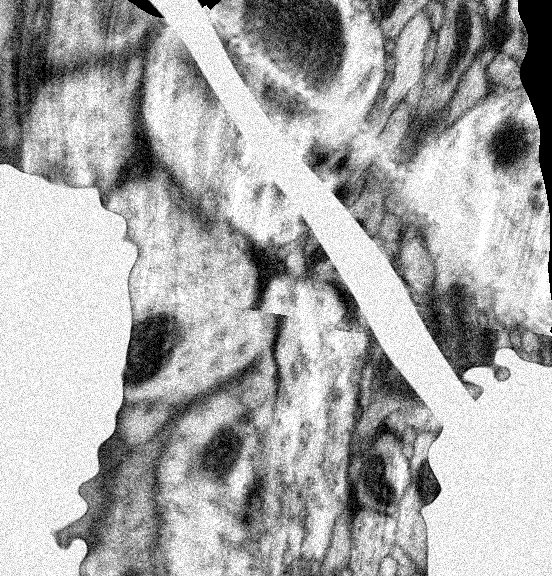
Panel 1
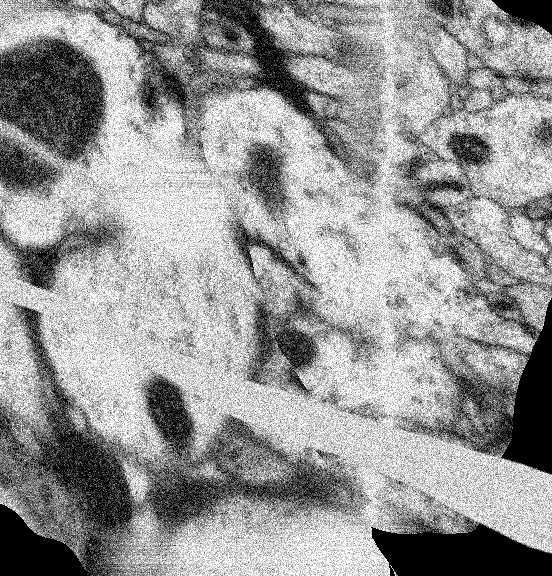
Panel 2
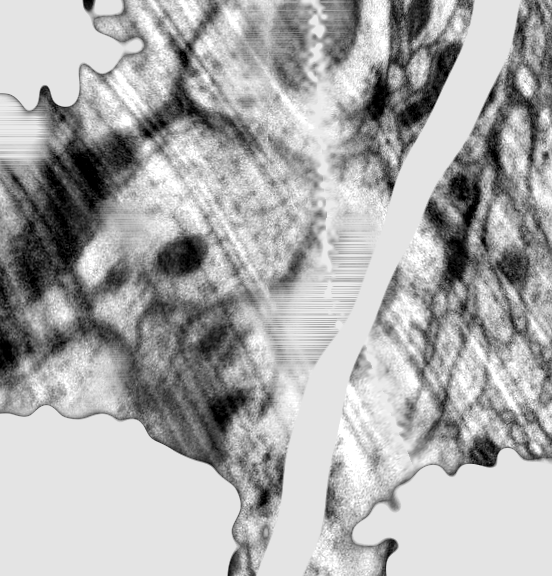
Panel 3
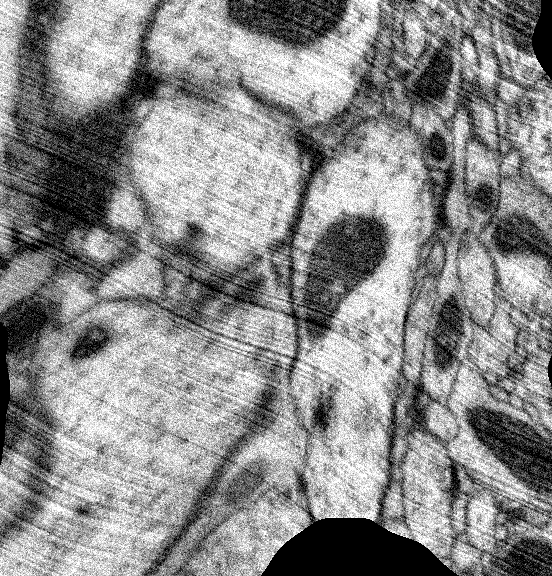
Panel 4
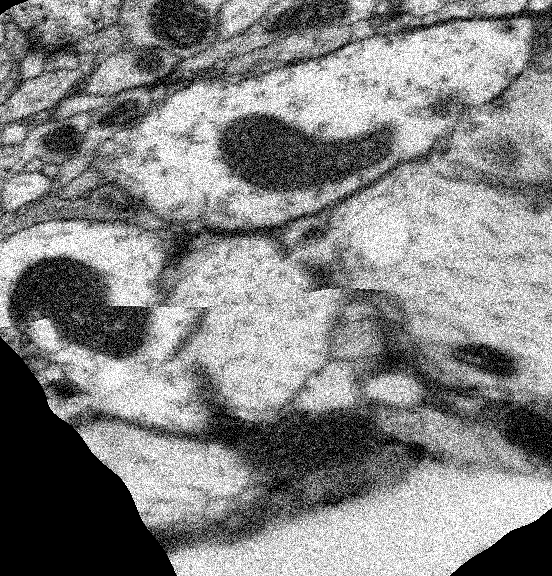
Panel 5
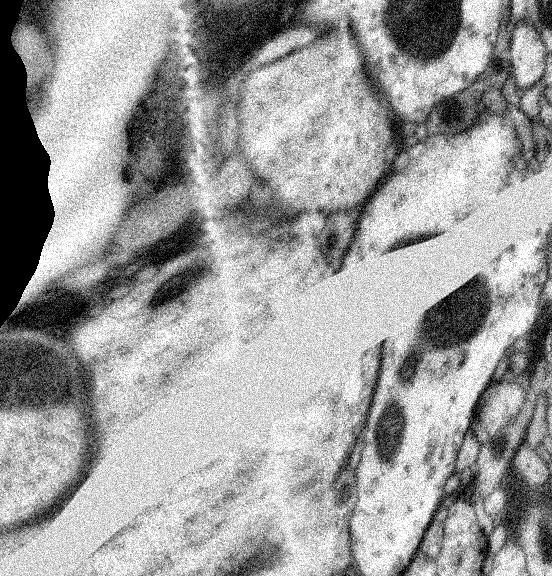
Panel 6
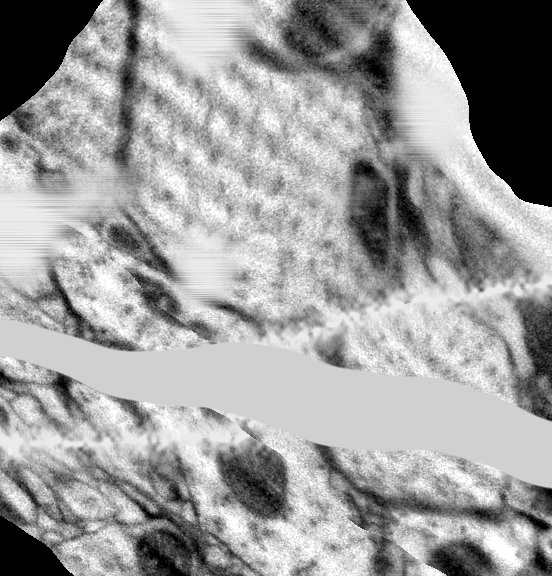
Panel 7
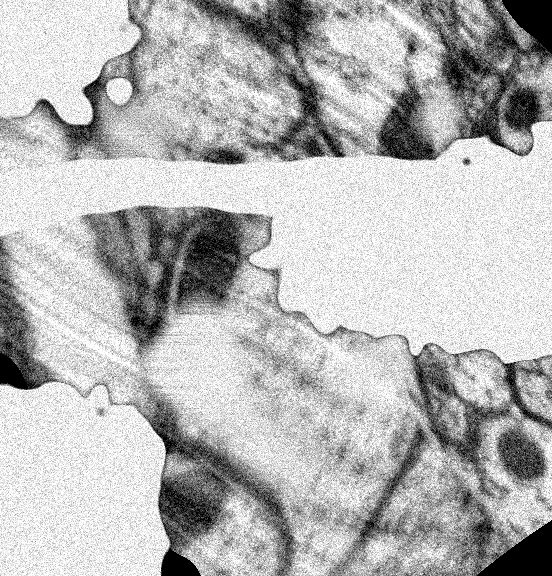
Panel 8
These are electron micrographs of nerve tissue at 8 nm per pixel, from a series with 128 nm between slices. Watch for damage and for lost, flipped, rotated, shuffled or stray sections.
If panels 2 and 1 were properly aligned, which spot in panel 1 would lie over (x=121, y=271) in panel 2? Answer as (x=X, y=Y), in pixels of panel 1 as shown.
(x=180, y=231)

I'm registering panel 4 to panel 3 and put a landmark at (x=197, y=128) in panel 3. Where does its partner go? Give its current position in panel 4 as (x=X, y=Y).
(x=166, y=114)

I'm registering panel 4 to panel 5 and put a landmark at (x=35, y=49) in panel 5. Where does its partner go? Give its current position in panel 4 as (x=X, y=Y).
(x=538, y=105)

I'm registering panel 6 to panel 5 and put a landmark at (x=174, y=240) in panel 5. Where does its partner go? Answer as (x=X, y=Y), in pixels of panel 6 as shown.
(x=398, y=143)

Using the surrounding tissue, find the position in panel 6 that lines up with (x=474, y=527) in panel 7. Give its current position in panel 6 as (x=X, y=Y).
(x=389, y=30)

